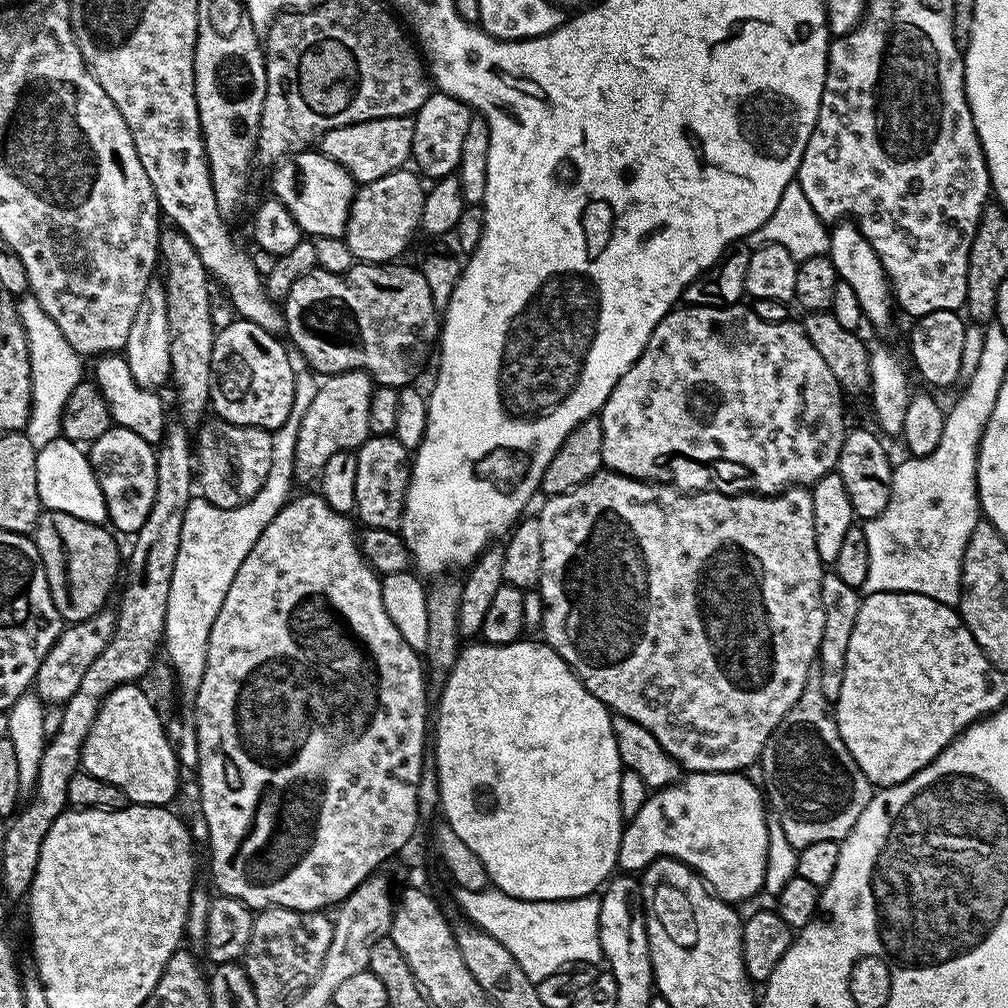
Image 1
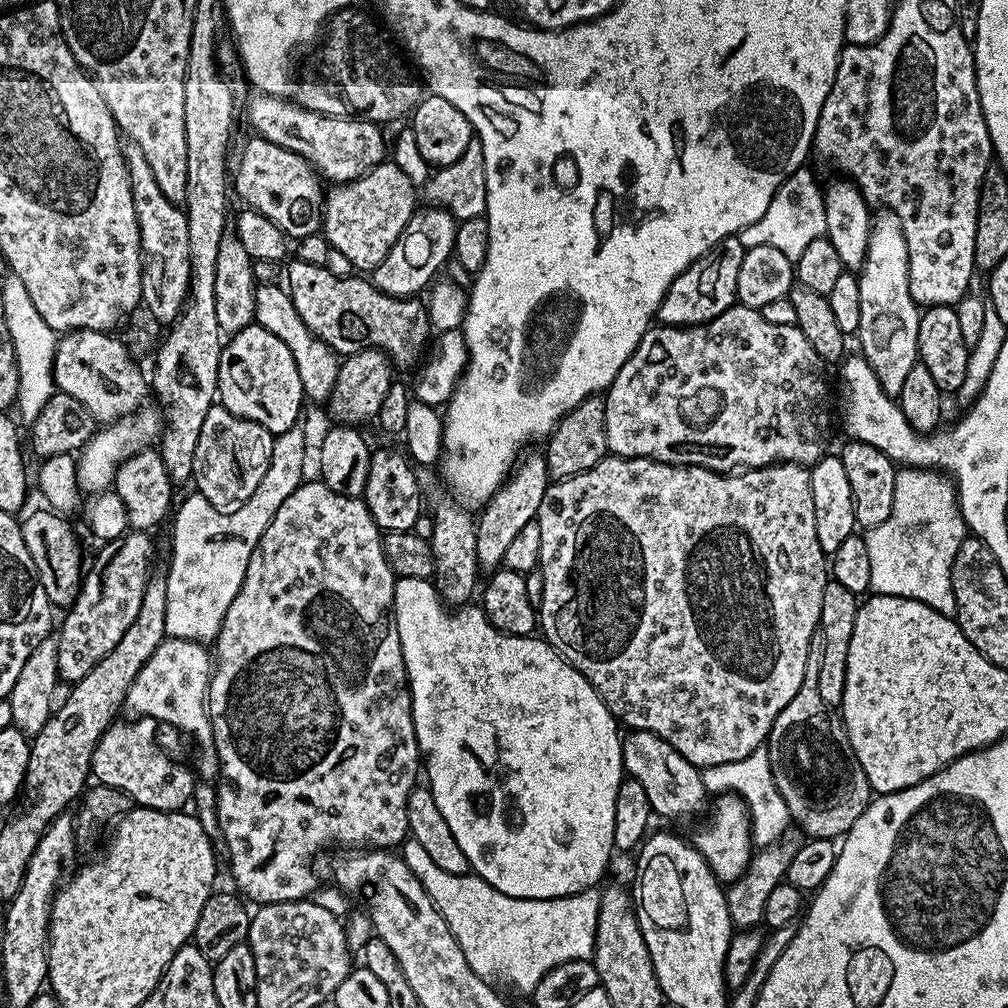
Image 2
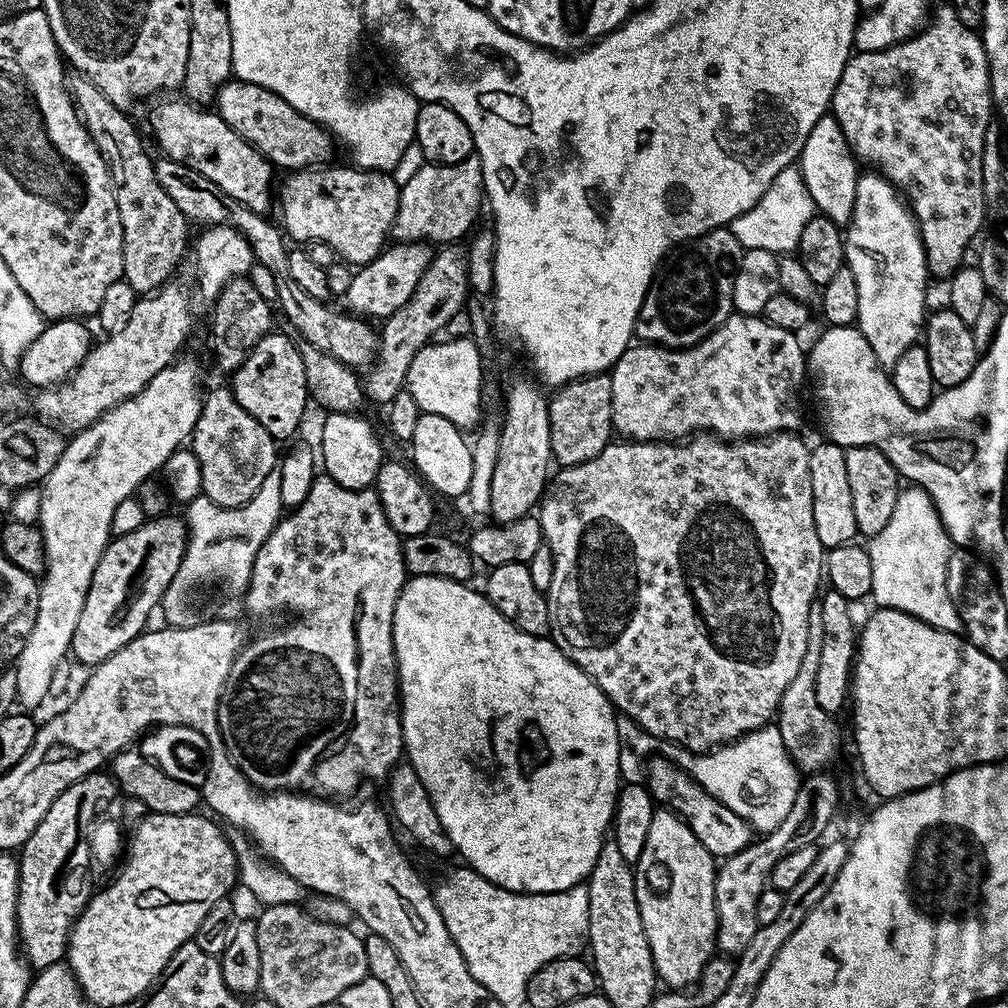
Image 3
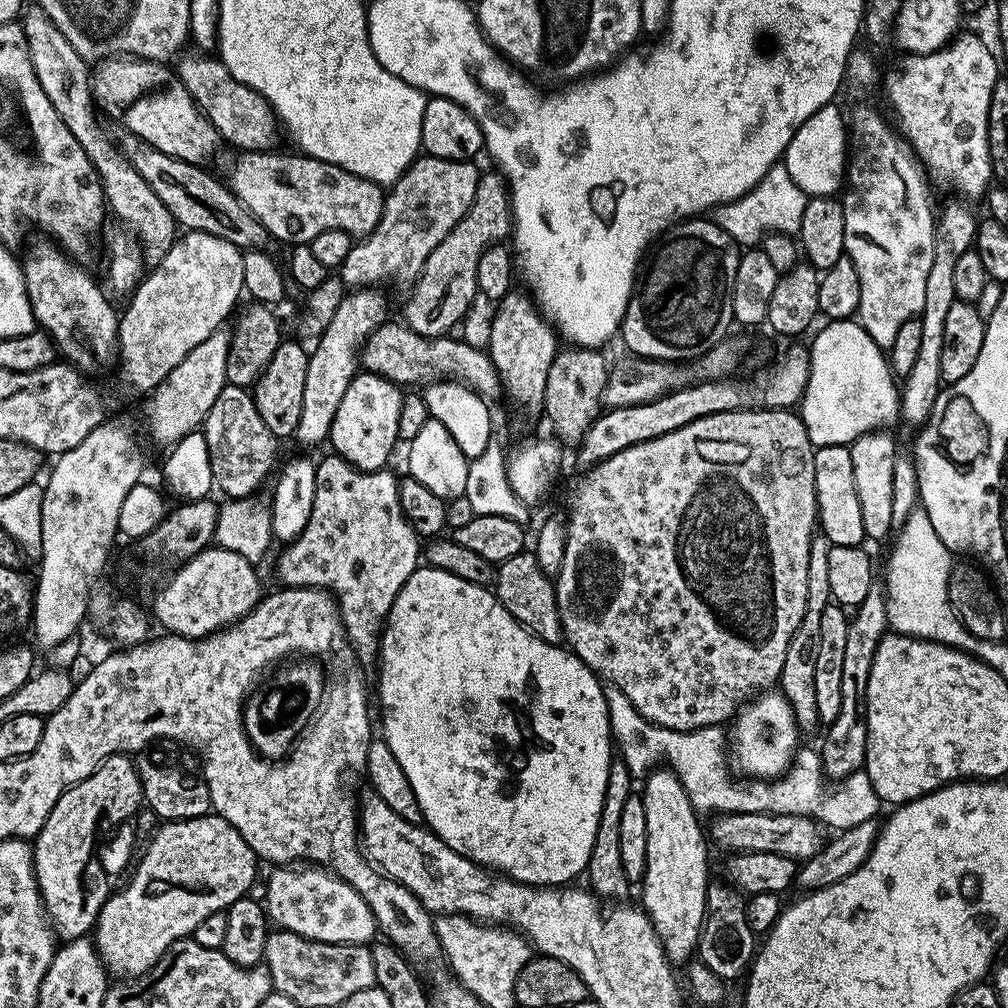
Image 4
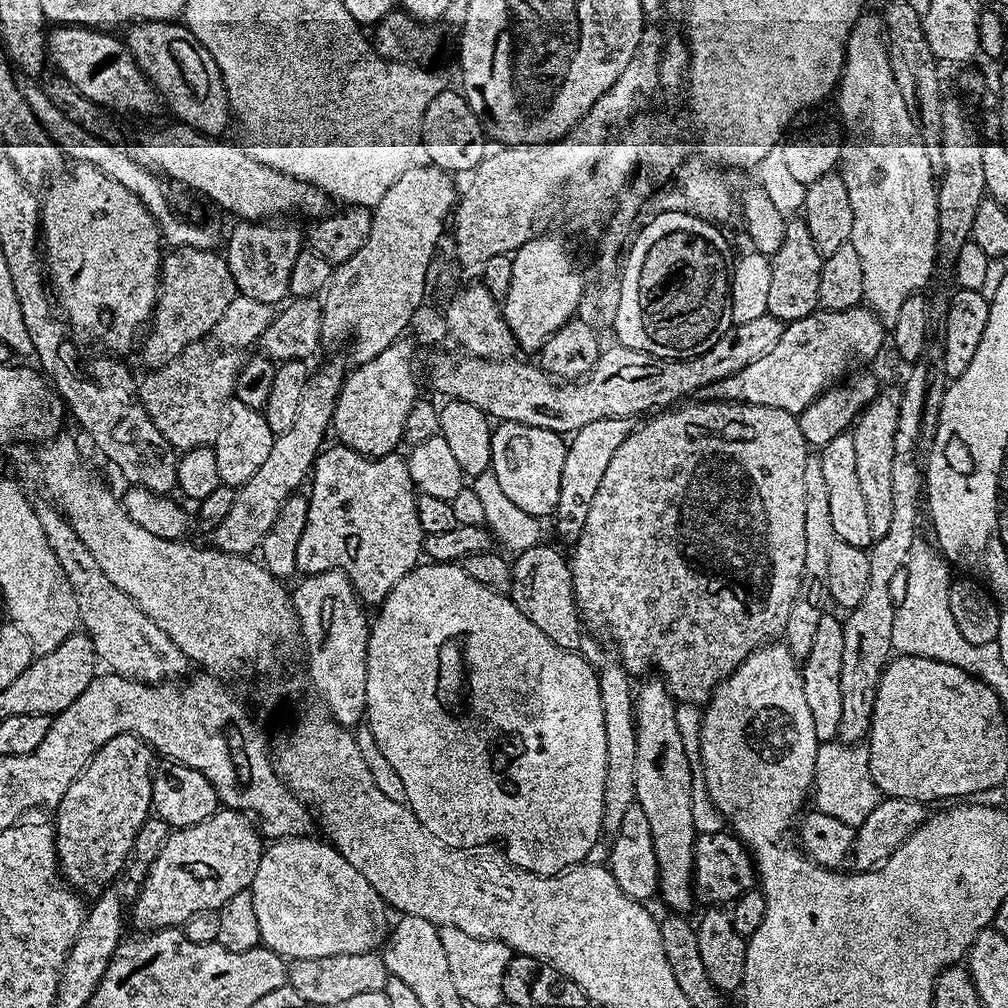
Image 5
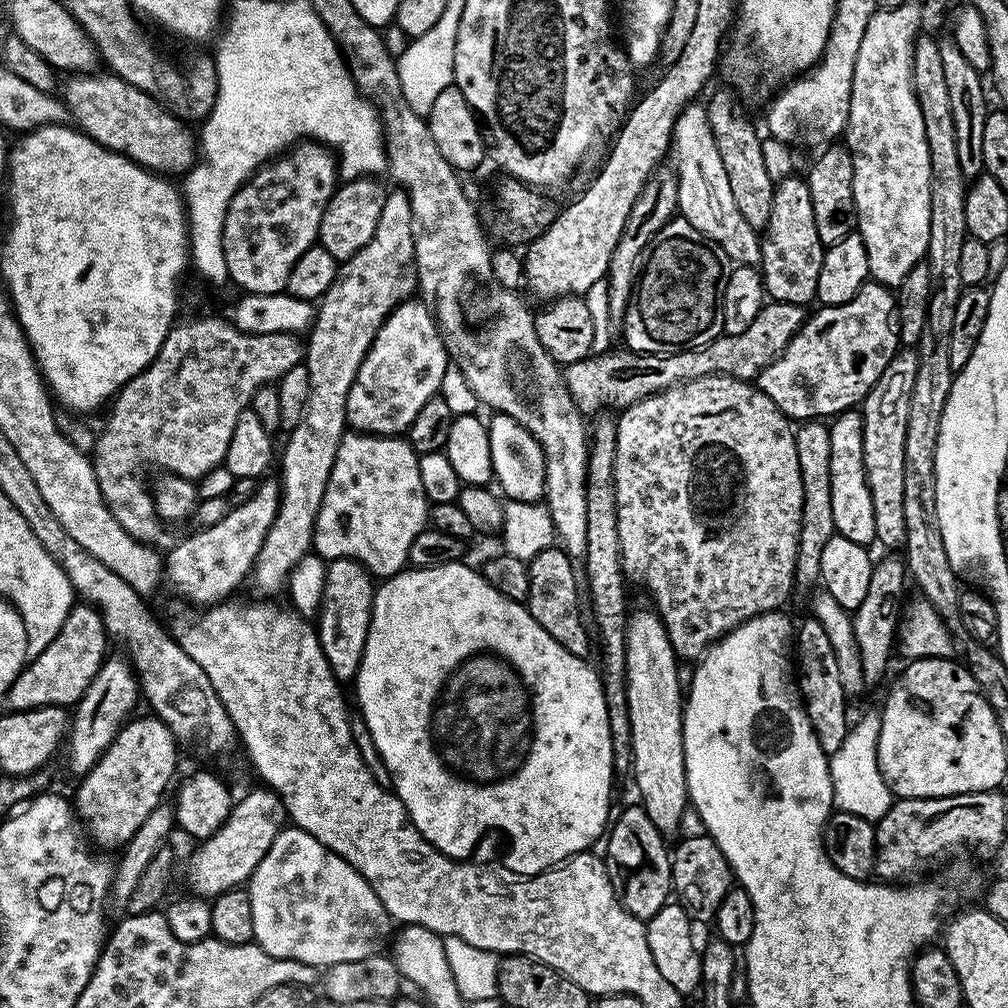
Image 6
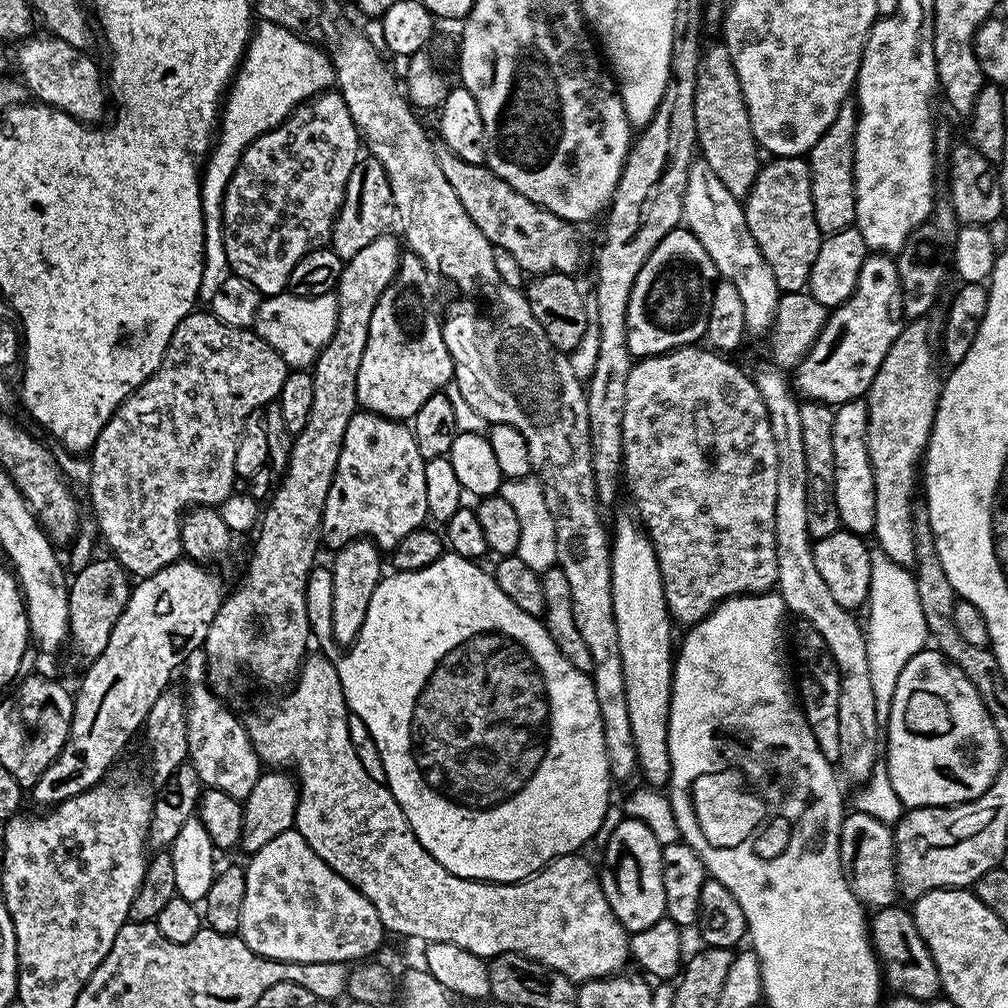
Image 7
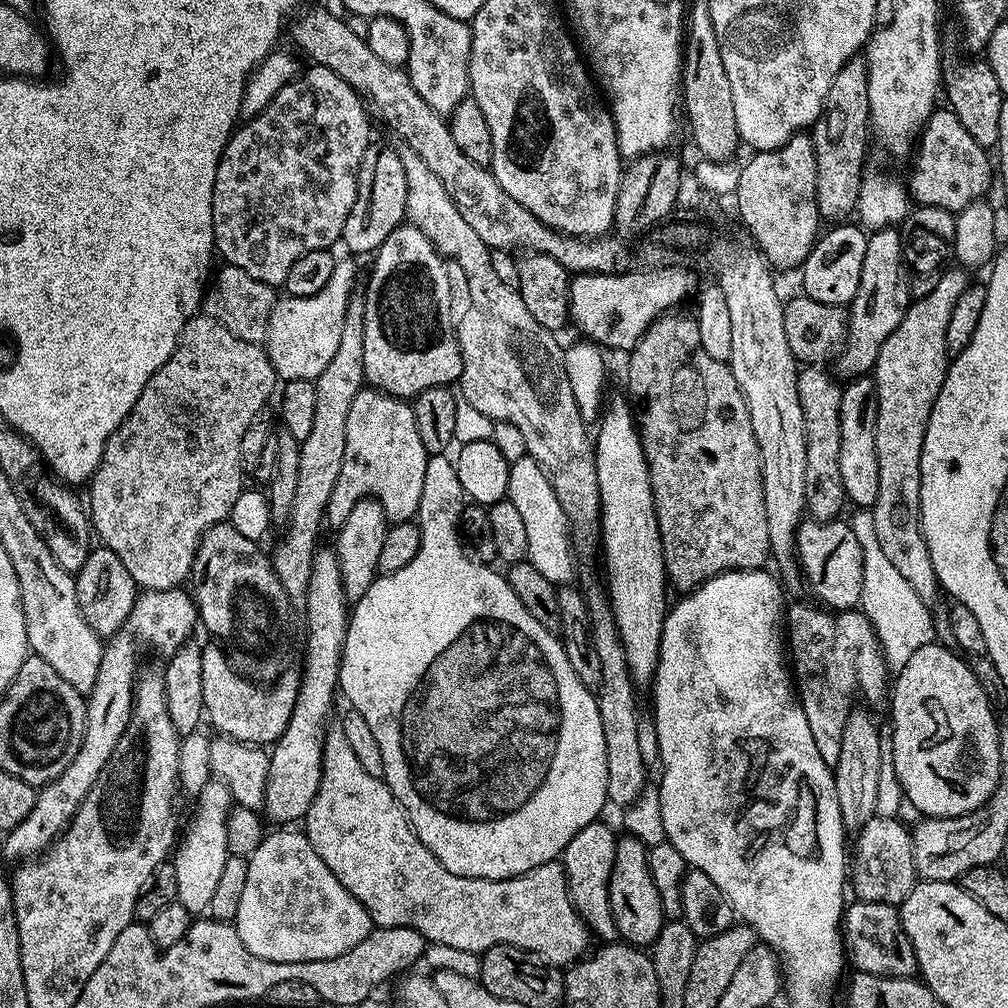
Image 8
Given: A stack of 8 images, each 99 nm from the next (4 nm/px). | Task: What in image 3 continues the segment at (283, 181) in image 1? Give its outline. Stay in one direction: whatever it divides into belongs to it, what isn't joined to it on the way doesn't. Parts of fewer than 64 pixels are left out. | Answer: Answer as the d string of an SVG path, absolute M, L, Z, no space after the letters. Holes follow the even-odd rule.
M172 98L157 99L157 104L148 116L148 124L164 151L161 153L169 160L176 160L198 170L202 178L210 178L210 182L214 182L218 190L226 190L226 194L230 194L234 202L242 202L242 206L255 212L271 213L271 208L274 208L274 165L254 146L250 146L250 142L243 140L220 117L219 112L193 104L187 98L168 99Z

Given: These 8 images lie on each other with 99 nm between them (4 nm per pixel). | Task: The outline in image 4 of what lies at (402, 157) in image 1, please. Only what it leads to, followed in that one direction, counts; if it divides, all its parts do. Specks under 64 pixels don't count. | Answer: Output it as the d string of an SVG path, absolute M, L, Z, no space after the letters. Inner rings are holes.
M208 54L195 55L179 57L178 75L196 105L218 130L221 141L225 145L233 144L240 152L266 152L275 149L276 139L282 136L282 128L276 119L275 110L268 105L268 100L250 86L238 82L238 78L234 78L218 58Z

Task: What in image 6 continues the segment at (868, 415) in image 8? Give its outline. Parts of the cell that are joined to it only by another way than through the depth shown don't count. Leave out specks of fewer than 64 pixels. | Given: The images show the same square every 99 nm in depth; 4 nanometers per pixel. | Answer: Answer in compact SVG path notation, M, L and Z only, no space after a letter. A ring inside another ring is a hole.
M859 411L840 413L830 424L830 499L836 535L850 538L865 546L877 543L874 530L874 502L870 502L870 486L866 482L866 466L862 454L864 418Z

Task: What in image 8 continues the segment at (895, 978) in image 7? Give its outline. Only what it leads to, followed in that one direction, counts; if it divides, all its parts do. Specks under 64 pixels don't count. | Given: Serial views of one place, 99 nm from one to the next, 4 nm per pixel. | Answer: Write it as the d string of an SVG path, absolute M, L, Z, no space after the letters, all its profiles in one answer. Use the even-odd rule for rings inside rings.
M865 900L849 903L844 909L842 939L847 959L856 972L903 980L917 975L914 946L902 926L897 905Z

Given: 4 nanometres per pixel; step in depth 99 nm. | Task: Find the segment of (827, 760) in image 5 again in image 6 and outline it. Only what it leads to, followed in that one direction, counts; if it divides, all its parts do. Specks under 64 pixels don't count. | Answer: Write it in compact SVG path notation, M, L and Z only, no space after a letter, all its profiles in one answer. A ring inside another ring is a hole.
M868 709L849 729L842 746L829 755L833 807L839 811L857 814L875 824L894 802L888 783L882 778L877 764L878 734L881 733L881 711Z

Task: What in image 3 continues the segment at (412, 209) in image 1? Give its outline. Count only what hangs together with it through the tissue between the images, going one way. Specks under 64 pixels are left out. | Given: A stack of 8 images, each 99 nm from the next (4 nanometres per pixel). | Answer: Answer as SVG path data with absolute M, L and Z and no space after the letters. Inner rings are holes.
M332 167L302 168L289 175L284 193L278 196L278 208L284 211L279 223L291 239L329 244L341 261L352 266L369 264L389 243L401 185L387 172Z

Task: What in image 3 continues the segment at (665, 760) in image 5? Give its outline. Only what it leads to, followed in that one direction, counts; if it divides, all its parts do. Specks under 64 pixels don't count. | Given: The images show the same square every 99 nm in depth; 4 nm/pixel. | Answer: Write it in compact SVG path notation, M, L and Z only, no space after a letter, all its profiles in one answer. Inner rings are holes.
M657 810L654 822L650 822L650 834L646 834L646 846L636 859L636 897L642 914L642 926L650 942L652 961L656 975L664 980L669 989L684 990L699 980L706 962L714 954L716 943L716 903L714 902L714 882L716 881L717 861L694 838L694 830L676 812Z

